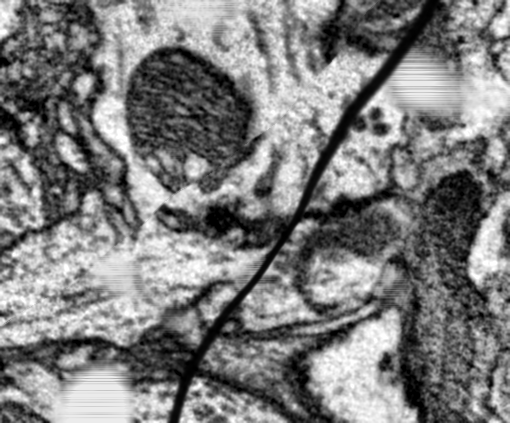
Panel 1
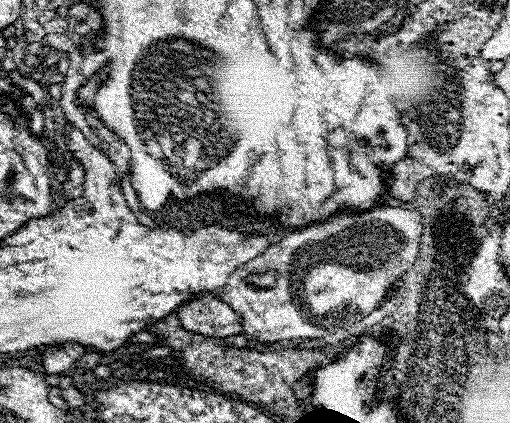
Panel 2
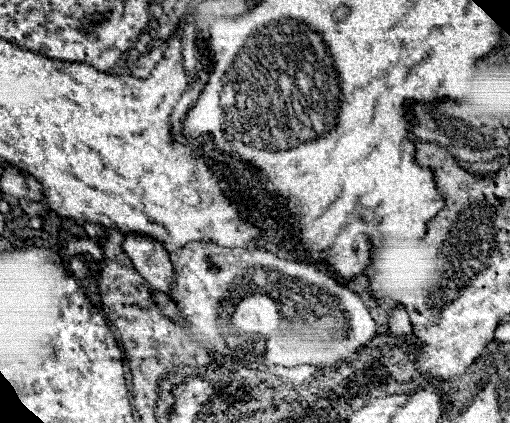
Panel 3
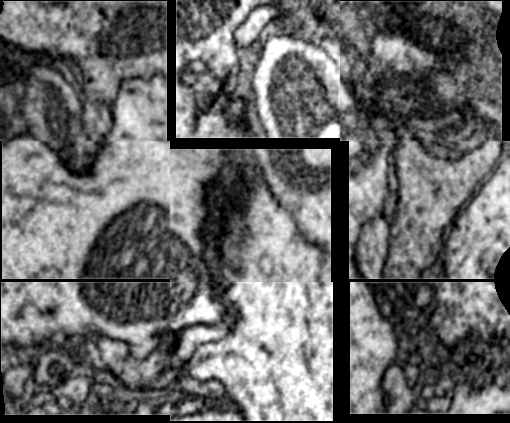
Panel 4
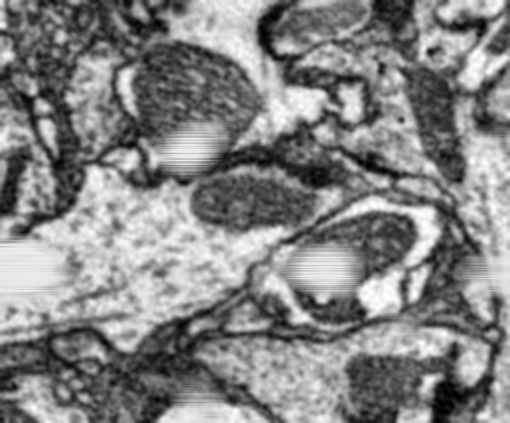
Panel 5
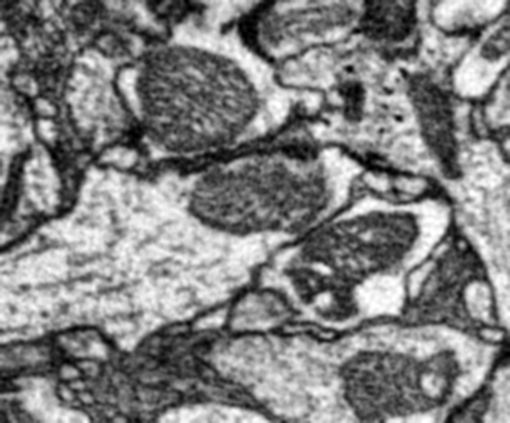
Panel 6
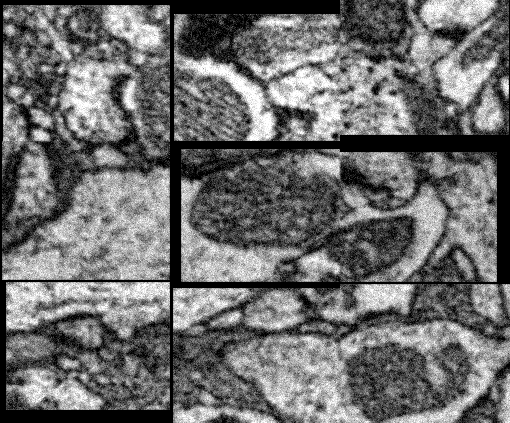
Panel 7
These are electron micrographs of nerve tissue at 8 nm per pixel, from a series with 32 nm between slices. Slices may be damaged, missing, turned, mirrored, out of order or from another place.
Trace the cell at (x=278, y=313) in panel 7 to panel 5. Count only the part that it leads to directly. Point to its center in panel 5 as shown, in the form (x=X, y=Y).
(x=245, y=319)

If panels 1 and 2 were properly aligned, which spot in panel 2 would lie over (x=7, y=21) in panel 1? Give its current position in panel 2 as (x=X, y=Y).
(x=8, y=7)

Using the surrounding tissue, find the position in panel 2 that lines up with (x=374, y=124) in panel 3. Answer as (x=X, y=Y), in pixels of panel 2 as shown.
(x=281, y=66)

